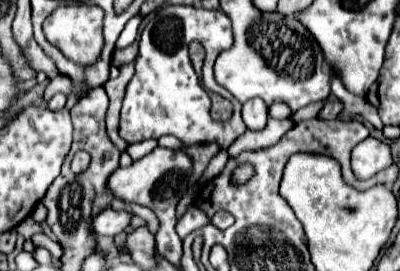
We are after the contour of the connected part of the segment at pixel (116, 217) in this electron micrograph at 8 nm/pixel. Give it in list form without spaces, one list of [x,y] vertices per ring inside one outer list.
[[[104,209],[96,219],[92,219],[92,231],[102,237],[114,237],[126,229],[130,223],[130,213],[126,211],[114,211],[114,209]]]

